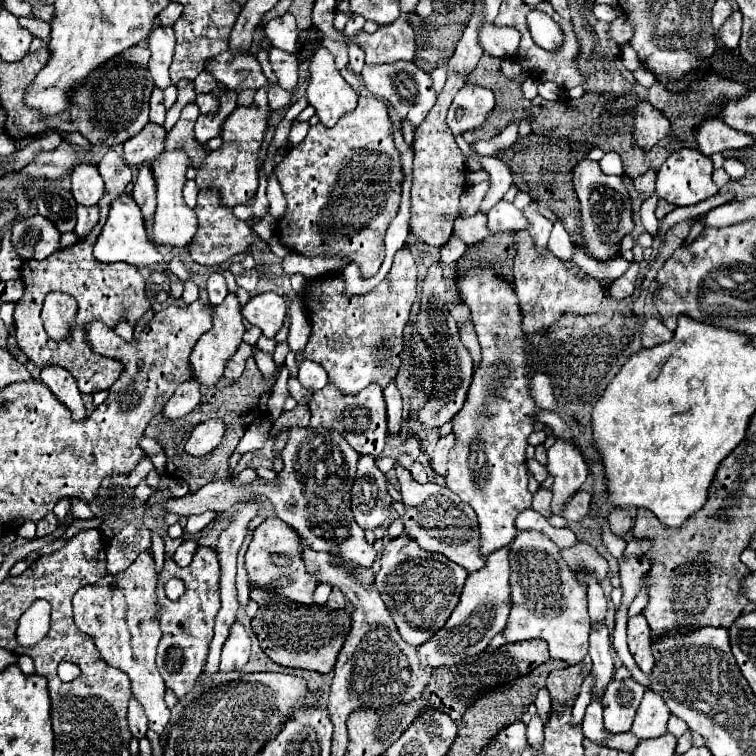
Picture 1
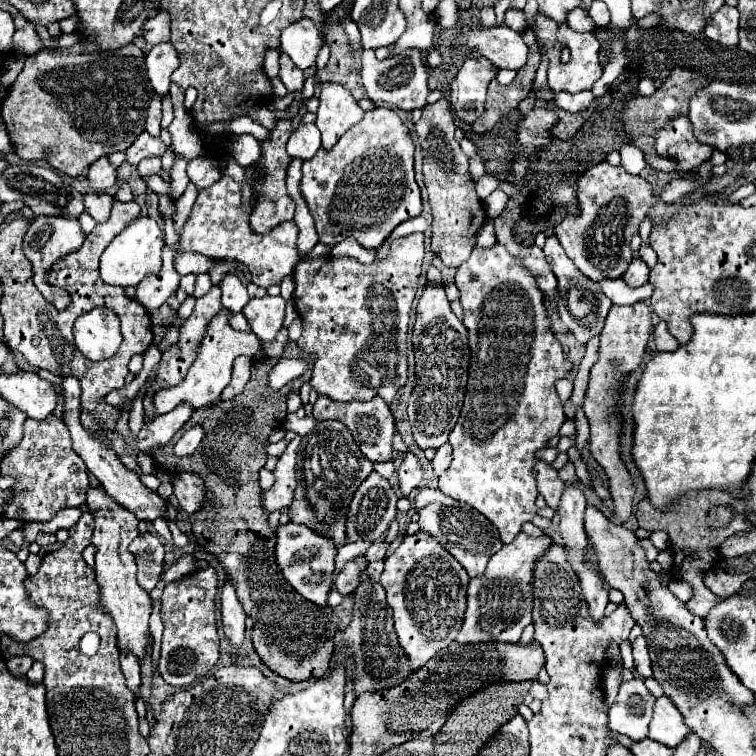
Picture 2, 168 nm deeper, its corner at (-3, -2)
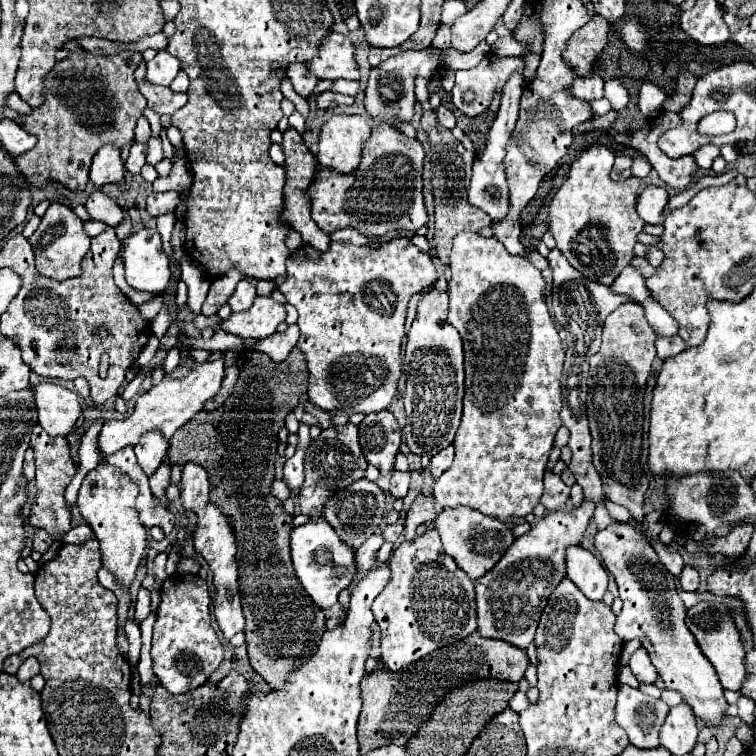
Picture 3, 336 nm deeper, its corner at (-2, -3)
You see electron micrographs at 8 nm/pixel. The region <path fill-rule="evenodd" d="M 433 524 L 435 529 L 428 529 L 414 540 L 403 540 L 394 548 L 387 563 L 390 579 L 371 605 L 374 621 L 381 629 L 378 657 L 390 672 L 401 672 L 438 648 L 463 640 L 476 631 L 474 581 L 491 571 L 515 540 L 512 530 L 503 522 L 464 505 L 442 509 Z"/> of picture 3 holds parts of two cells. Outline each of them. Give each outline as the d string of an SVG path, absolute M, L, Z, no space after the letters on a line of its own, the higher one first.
M464 505L442 509L434 518L433 524L435 524L434 530L441 538L443 551L451 556L459 568L462 568L474 581L481 578L487 571L491 571L515 540L512 530L508 529L503 522Z
M436 530L401 542L388 560L391 571L386 587L375 598L371 611L380 632L380 654L390 672L401 672L438 648L463 640L476 631L474 580L443 551Z

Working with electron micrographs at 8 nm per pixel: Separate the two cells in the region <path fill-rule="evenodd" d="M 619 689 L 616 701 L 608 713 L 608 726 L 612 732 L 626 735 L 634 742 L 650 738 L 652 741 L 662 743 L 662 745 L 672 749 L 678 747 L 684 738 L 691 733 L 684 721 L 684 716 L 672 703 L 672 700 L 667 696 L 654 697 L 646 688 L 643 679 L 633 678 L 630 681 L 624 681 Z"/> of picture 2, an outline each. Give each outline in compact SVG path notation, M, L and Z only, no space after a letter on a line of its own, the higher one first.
M643 679L624 681L619 689L608 713L610 730L626 735L634 742L648 738L657 697L646 688Z
M667 696L655 701L653 719L649 726L648 738L666 747L678 747L684 738L691 733L676 705Z

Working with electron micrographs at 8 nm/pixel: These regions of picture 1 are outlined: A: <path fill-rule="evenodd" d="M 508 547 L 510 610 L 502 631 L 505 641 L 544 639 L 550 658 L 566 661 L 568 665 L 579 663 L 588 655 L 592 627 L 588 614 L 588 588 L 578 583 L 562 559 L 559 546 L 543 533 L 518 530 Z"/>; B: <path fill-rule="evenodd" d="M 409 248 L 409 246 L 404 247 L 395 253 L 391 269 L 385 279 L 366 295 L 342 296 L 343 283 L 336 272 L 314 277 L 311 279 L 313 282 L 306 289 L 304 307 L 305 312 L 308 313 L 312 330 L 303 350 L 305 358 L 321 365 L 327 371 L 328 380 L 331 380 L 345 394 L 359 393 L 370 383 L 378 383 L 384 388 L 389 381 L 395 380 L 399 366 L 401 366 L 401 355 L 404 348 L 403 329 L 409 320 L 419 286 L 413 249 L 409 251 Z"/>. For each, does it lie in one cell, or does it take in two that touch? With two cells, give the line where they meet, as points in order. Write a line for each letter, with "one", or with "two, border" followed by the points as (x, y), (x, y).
A: one
B: one

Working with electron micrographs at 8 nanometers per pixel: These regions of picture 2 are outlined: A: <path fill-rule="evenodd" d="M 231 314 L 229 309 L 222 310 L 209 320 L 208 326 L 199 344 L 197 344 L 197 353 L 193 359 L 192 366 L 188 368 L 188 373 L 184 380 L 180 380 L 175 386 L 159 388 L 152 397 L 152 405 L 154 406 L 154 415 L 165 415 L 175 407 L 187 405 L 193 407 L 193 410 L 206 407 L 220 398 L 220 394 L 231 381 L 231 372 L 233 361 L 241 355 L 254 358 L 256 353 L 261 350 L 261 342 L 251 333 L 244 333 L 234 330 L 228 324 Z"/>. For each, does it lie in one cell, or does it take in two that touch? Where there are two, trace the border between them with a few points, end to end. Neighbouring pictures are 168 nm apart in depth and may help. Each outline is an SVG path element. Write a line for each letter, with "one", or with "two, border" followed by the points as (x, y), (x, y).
A: one

